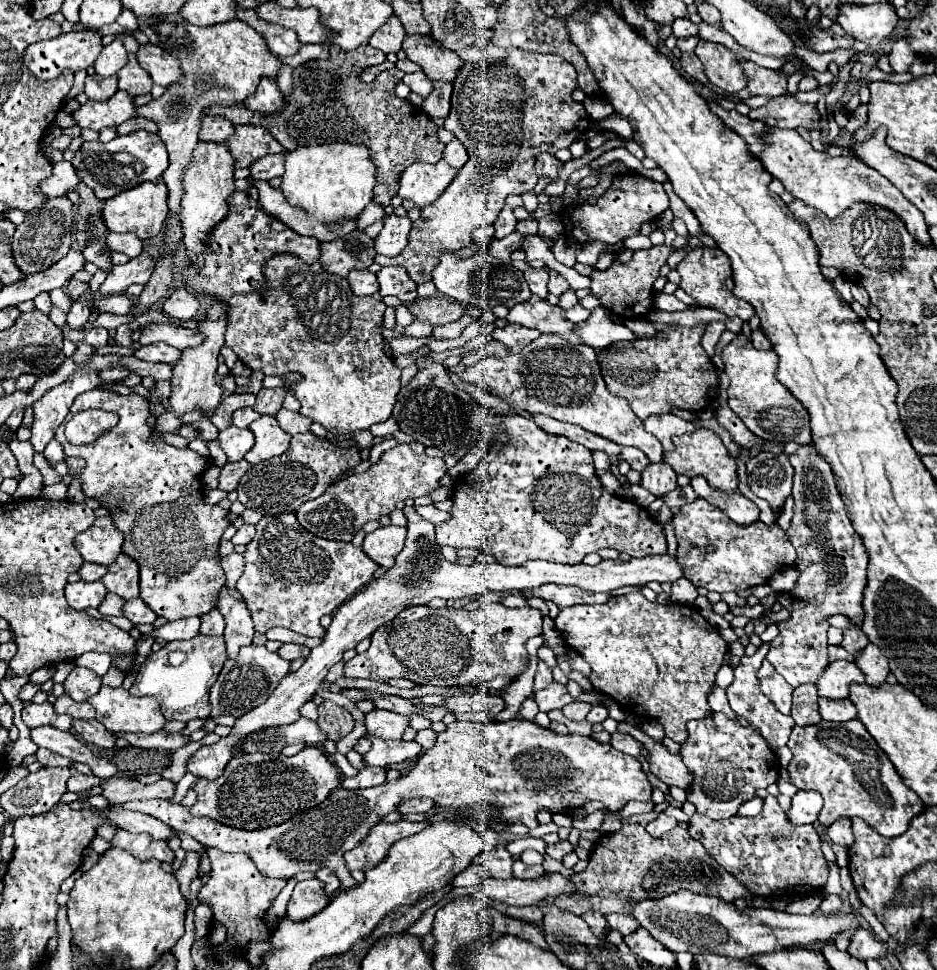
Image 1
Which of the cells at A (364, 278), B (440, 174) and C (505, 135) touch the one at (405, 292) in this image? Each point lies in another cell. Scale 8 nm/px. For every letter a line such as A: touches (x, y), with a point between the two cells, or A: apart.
A: touches (378, 282)
B: apart
C: touches (405, 270)

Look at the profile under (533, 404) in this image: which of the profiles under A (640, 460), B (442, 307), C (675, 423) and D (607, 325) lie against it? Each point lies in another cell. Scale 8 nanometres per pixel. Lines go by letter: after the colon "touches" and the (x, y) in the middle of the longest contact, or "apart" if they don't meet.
A: touches (639, 449)
B: apart
C: touches (653, 436)
D: touches (590, 346)

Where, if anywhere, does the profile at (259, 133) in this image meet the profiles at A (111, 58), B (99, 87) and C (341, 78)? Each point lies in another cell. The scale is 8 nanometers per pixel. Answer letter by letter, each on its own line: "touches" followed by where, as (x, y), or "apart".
A: apart
B: apart
C: touches (266, 129)

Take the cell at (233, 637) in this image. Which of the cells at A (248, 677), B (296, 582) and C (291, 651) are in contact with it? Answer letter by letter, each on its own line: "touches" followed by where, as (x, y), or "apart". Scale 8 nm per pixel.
A: touches (238, 651)
B: touches (250, 614)
C: apart

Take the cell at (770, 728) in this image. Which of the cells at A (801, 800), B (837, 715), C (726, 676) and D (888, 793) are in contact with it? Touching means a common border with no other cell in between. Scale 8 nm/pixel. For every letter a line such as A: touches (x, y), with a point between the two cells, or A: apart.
A: apart
B: apart
C: touches (732, 680)
D: touches (790, 734)

